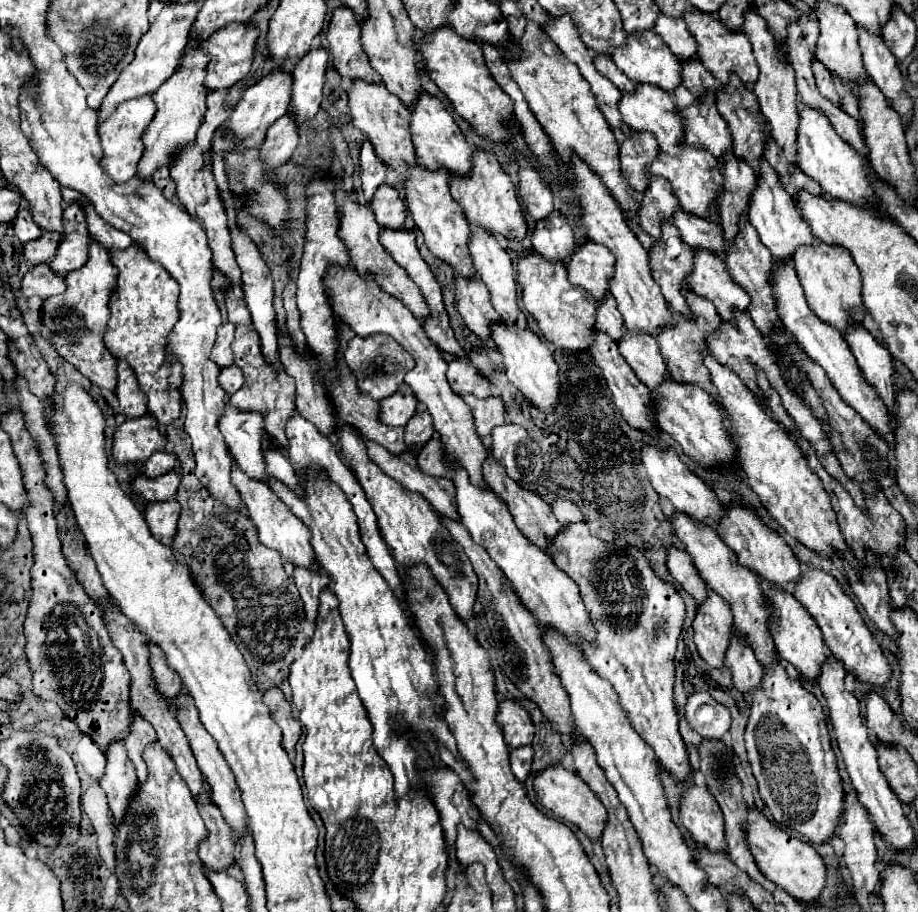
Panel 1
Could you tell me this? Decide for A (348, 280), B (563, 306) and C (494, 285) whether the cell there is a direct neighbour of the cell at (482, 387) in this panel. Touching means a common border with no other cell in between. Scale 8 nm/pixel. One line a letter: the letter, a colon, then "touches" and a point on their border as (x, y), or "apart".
A: touches (448, 382)
B: apart
C: apart

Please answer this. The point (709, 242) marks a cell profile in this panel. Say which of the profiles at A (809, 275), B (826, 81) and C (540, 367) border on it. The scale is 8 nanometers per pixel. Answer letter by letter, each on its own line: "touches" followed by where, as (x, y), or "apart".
A: apart
B: apart
C: apart

